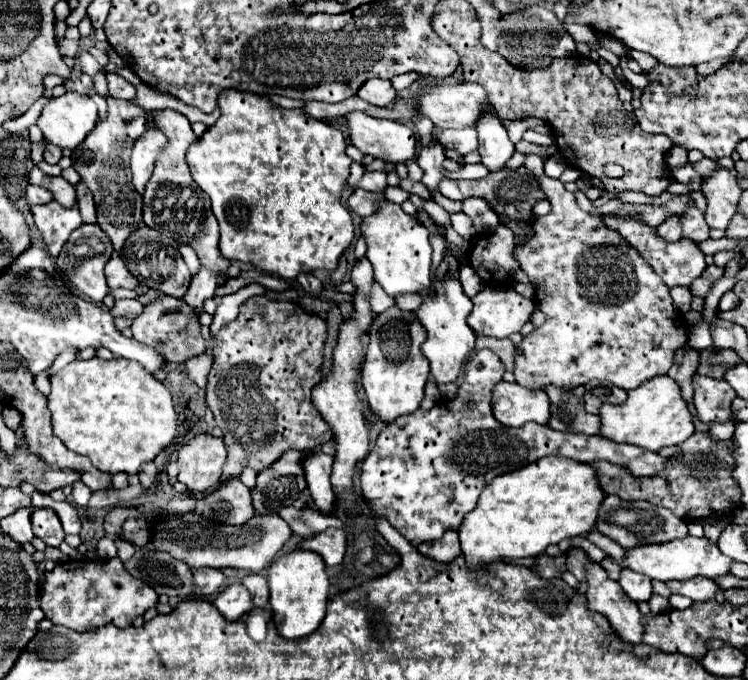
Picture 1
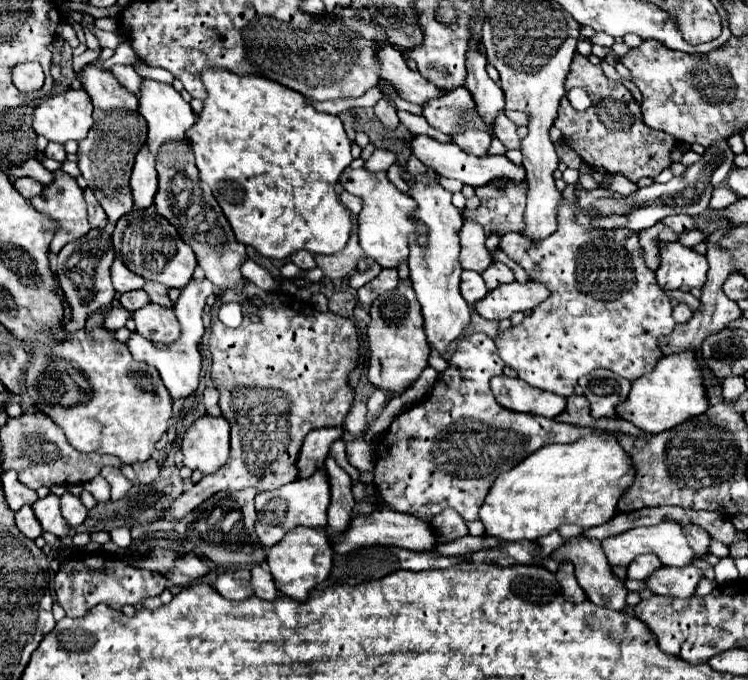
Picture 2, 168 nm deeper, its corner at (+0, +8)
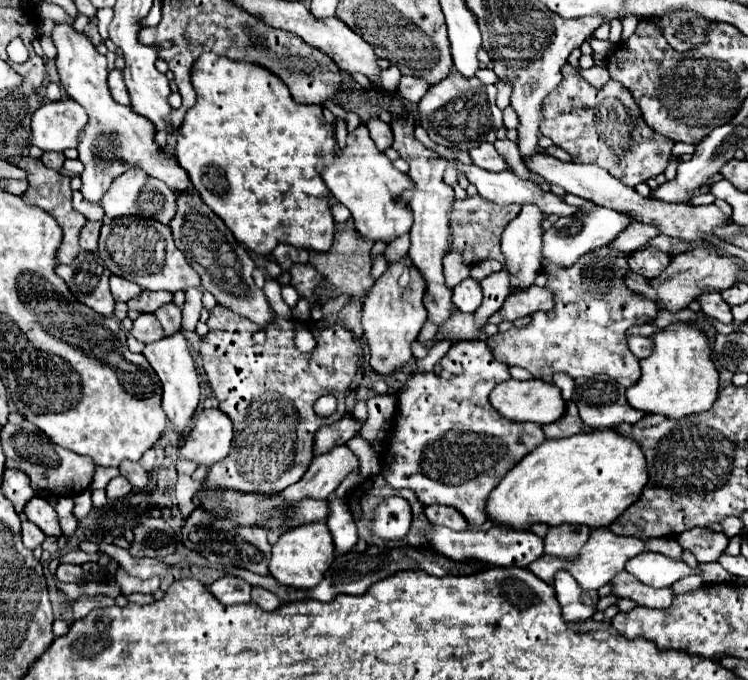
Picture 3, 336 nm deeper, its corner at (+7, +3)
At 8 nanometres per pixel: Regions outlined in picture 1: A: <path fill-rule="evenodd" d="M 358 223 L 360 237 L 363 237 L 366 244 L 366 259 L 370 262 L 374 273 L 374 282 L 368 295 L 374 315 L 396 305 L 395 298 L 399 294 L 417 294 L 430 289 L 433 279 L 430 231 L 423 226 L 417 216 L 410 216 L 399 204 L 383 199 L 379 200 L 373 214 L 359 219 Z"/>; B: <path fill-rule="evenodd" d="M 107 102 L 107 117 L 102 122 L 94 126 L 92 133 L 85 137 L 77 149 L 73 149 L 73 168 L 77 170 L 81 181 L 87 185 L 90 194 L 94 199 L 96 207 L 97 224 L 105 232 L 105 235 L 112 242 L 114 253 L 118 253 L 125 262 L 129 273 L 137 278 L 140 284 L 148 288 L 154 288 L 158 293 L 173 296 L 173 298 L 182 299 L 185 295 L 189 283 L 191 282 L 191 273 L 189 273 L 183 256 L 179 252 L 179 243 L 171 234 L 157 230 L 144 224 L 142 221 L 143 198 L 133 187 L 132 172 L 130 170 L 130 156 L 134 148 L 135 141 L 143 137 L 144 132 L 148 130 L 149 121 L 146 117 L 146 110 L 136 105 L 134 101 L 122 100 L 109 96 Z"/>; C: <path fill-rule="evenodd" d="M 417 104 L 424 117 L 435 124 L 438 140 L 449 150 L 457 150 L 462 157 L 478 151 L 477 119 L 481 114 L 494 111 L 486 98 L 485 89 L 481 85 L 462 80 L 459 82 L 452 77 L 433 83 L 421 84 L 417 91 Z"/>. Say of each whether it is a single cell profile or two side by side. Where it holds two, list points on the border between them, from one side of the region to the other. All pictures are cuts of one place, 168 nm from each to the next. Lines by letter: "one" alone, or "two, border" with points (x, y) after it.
A: two, border (374, 281), (384, 291), (394, 298)
B: two, border (142, 222), (124, 240), (118, 253)
C: two, border (475, 127), (467, 125), (460, 128), (441, 128), (437, 126), (435, 128)

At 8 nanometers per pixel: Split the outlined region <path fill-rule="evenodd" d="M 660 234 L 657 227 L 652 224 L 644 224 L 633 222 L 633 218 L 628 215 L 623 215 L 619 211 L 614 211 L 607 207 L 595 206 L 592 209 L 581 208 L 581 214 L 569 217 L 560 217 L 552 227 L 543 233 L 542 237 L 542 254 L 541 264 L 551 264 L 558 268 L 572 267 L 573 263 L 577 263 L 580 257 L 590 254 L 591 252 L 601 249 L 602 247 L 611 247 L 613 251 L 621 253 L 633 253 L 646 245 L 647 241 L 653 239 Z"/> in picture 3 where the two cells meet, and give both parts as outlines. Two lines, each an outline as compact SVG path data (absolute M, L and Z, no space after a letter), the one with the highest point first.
M595 206L592 209L581 208L581 214L560 217L550 229L543 233L541 264L551 264L558 268L572 267L580 257L608 246L630 224L633 224L631 216L601 206Z
M633 222L621 234L617 235L617 238L614 238L607 247L625 254L633 253L659 234L660 231L652 224Z

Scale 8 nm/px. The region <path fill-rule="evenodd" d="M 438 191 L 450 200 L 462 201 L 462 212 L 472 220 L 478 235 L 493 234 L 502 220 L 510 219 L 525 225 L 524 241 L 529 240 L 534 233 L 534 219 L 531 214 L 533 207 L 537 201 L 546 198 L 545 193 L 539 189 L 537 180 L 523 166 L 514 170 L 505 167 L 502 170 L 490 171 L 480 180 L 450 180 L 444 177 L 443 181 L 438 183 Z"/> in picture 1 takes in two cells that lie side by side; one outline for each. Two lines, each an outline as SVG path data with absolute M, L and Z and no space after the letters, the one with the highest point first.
M523 166L514 170L505 167L502 170L490 171L487 176L480 180L450 180L444 177L443 181L438 183L438 191L443 197L456 201L471 197L482 198L492 206L492 209L500 216L501 220L510 219L522 222L525 225L524 241L529 240L534 233L534 230L532 230L534 219L532 218L533 214L531 214L533 207L537 201L546 198L545 193L539 189L537 180Z
M471 197L462 200L462 212L472 220L478 235L493 234L502 223L500 216L482 198Z

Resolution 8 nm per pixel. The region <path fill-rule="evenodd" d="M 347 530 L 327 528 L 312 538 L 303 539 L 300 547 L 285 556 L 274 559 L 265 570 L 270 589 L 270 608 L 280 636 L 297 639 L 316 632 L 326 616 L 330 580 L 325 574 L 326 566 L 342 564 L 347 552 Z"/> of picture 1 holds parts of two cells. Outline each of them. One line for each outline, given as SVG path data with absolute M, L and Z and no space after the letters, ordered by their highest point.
M327 528L312 538L303 539L300 547L313 550L322 556L326 566L335 567L342 564L347 552L347 530L341 528Z
M298 547L293 552L274 559L265 570L270 589L270 608L280 636L297 639L316 632L326 616L330 580L325 574L325 561L313 550Z

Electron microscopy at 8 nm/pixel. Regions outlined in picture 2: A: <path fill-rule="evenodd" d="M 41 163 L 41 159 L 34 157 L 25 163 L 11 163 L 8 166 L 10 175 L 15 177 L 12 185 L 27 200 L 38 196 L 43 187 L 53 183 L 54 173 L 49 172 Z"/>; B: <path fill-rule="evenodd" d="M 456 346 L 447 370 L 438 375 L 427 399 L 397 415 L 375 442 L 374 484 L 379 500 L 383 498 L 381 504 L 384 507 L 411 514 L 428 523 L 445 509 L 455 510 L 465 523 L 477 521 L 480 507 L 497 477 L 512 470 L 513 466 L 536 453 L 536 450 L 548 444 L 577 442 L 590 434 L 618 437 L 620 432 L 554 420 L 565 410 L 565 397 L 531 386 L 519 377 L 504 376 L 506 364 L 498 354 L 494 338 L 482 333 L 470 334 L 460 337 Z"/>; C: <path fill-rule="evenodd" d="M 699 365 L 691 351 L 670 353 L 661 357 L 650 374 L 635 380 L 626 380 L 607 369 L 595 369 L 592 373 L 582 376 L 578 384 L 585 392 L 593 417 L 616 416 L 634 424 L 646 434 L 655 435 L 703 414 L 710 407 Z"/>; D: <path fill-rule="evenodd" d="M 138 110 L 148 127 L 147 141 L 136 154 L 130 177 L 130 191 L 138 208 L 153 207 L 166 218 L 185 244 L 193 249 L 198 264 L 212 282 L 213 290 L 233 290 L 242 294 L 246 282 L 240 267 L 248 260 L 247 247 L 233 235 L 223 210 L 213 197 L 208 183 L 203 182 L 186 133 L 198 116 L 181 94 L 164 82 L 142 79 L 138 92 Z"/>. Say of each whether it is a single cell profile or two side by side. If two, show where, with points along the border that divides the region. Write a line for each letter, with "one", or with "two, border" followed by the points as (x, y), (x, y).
A: two, border (15, 178), (19, 176), (32, 177), (43, 186)
B: two, border (502, 375), (497, 374), (489, 382), (491, 393), (500, 405), (513, 411), (553, 419)
C: two, border (632, 381), (626, 398), (615, 408), (616, 415)
D: two, border (145, 143), (155, 159), (157, 175), (157, 188), (154, 193), (152, 206)

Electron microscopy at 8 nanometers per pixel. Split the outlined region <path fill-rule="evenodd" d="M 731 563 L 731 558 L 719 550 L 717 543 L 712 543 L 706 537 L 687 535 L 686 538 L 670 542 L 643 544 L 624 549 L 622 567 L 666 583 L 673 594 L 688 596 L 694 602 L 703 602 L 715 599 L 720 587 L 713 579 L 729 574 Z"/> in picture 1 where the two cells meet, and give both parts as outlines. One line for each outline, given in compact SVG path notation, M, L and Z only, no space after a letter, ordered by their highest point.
M687 535L686 538L670 540L657 544L643 544L634 548L624 549L622 567L633 570L645 577L667 583L669 580L687 580L688 578L705 577L714 579L729 574L731 558L725 556L706 537Z
M705 577L669 580L666 584L673 594L688 596L694 602L715 599L715 594L717 594L720 588L713 579Z

